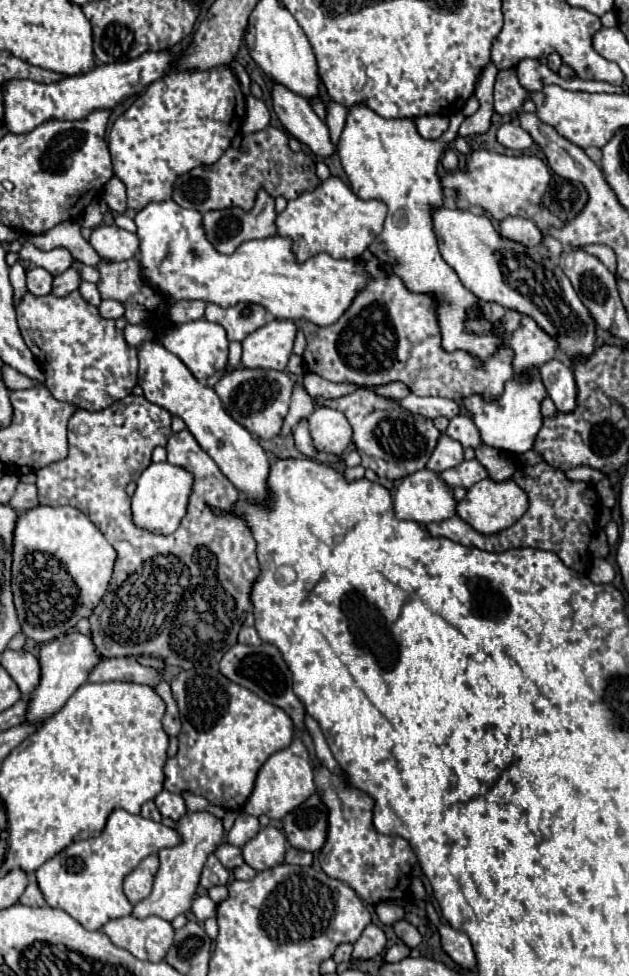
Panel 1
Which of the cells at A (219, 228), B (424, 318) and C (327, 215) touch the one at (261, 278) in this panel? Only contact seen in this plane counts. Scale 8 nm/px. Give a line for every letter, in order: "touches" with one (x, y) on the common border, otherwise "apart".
A: touches (236, 247)
B: touches (349, 304)
C: touches (315, 254)

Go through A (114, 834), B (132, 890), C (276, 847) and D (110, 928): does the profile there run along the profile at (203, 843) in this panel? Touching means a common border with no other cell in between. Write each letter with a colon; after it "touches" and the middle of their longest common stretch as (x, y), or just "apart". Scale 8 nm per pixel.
A: touches (175, 844)
B: touches (153, 881)
C: apart
D: touches (151, 915)

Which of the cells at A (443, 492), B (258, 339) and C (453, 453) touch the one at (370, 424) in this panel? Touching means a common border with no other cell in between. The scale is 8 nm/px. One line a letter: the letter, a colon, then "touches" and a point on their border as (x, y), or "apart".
A: touches (412, 473)
B: apart
C: touches (432, 451)

